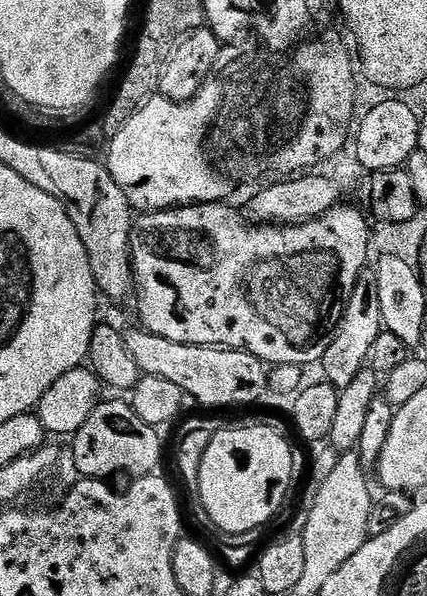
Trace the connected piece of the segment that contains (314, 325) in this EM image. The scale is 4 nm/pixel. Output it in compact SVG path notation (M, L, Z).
M217 203L209 205L179 205L172 209L160 209L157 211L146 211L137 218L134 233L130 236L130 261L134 265L134 284L136 286L136 297L139 297L142 302L139 303L138 309L142 312L141 324L149 333L156 335L164 335L164 339L172 339L172 343L188 343L189 345L217 345L223 349L242 349L246 353L251 353L266 362L267 366L275 367L284 364L296 364L303 367L309 367L310 364L321 362L324 351L328 351L328 347L332 347L332 339L334 333L340 327L340 323L344 319L344 311L348 307L348 303L352 299L352 295L356 291L358 280L362 278L362 274L367 272L368 265L366 260L371 260L372 254L369 249L369 239L372 230L371 223L366 222L367 214L361 213L358 209L353 209L352 206L346 205L347 203L339 203L334 208L329 209L323 217L315 217L313 221L304 221L300 225L263 225L255 223L247 219L241 212L238 213L230 206L230 203Z

